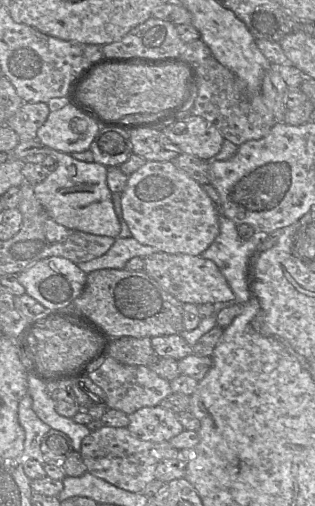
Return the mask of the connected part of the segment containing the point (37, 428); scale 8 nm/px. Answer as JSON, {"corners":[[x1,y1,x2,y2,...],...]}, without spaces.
{"corners":[[26,394,18,407,19,422,25,430,24,454,44,465,46,462,41,452,41,441,51,427,37,416,32,405,32,397]]}

